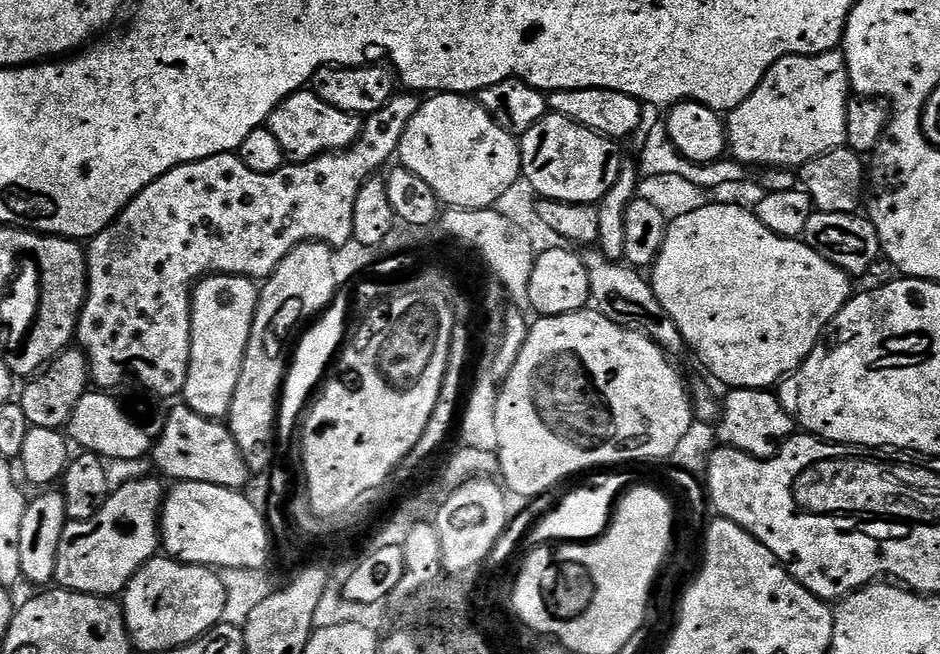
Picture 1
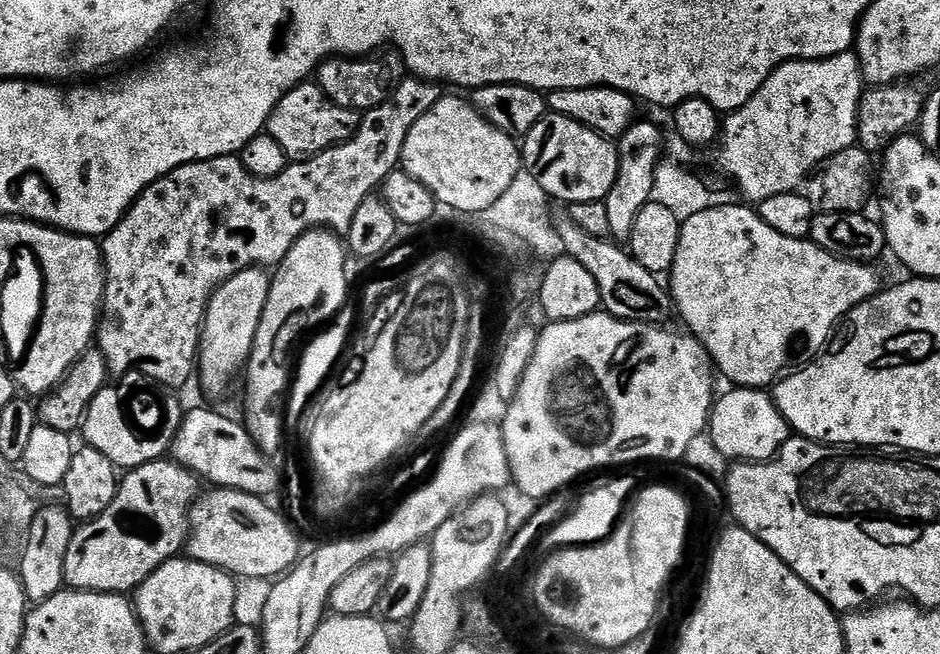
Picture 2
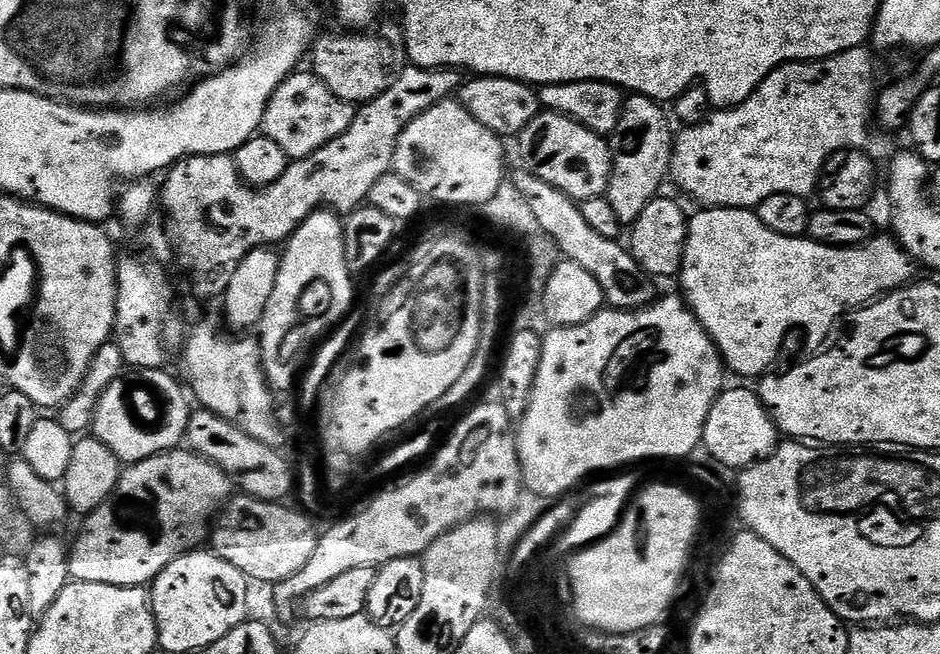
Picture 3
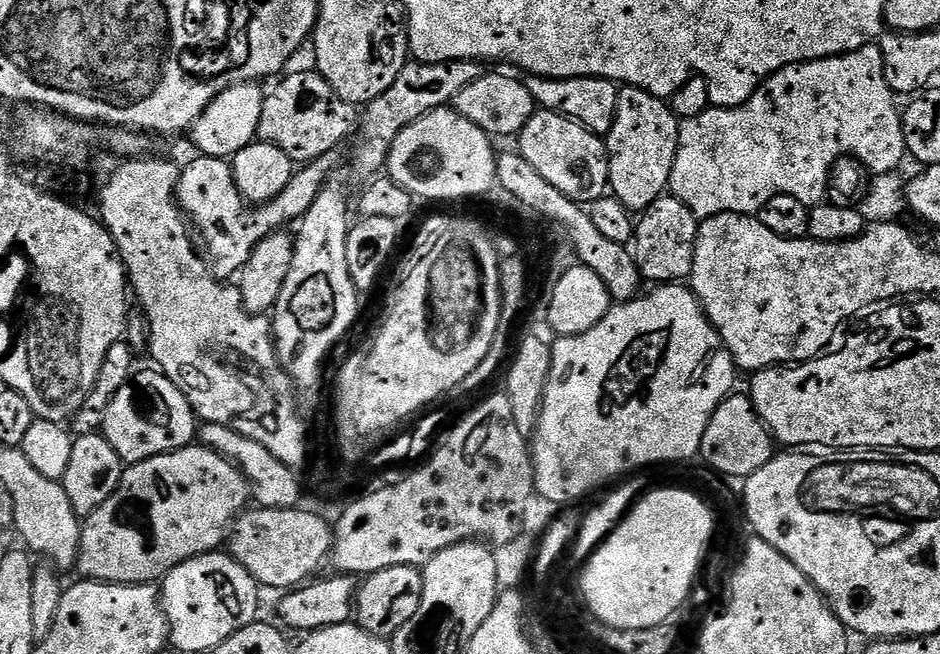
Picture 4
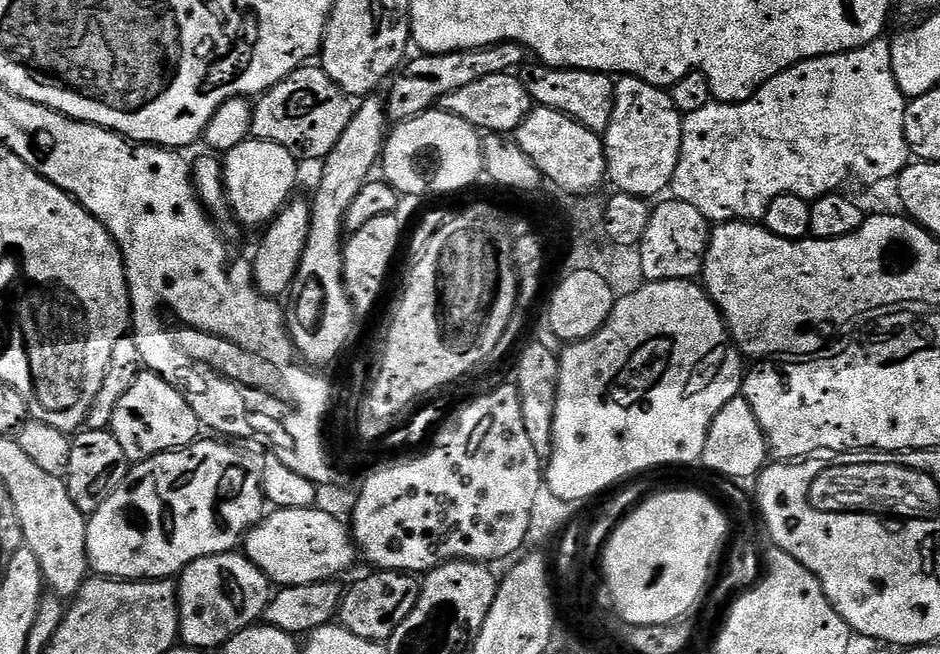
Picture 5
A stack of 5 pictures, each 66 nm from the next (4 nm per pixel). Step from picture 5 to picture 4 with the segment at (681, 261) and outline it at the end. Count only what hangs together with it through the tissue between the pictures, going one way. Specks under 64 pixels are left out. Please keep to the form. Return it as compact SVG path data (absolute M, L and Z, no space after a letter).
M659 196L639 217L634 237L634 255L641 277L653 285L675 284L691 277L700 220L677 196Z

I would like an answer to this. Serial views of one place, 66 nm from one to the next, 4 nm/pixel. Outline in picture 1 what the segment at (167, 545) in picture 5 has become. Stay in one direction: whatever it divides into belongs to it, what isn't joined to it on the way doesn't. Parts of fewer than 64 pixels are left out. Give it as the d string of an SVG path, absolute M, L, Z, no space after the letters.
M145 478L128 481L109 495L108 501L94 514L94 518L73 520L62 530L62 542L58 542L58 566L55 583L66 592L81 592L87 596L116 598L134 578L134 574L147 560L151 560L162 548L162 509L166 488L159 479Z

